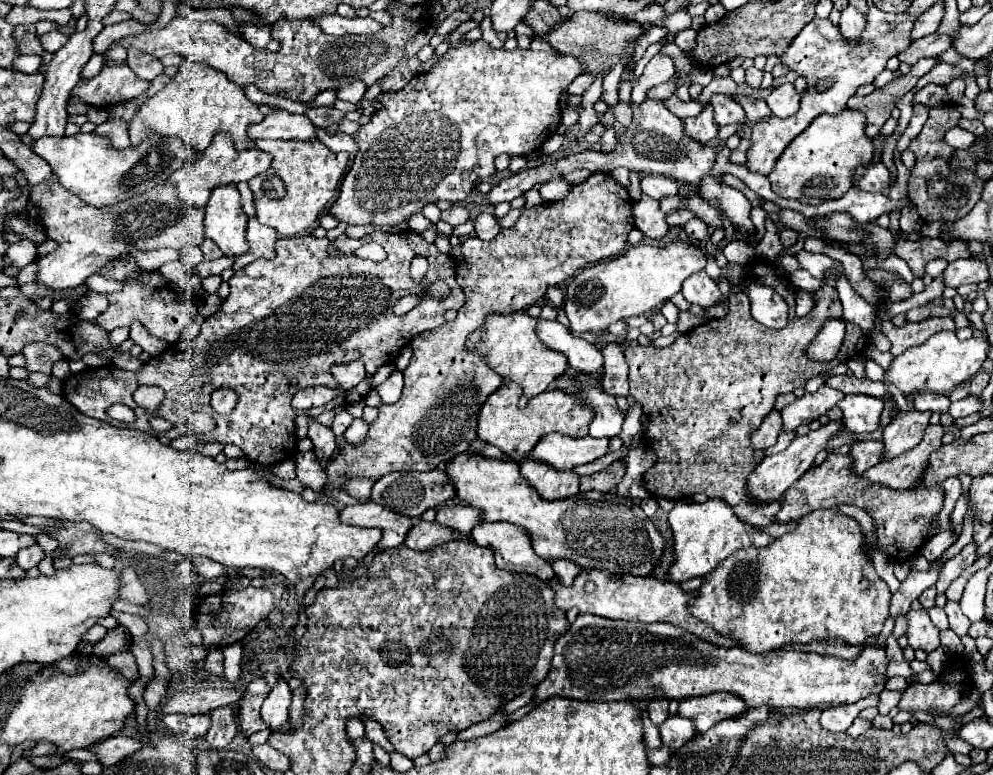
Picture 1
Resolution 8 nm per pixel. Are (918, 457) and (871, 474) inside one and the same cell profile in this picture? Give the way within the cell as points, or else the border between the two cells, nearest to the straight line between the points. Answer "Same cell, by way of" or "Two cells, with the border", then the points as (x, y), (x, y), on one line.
Same cell, by way of (897, 465)

